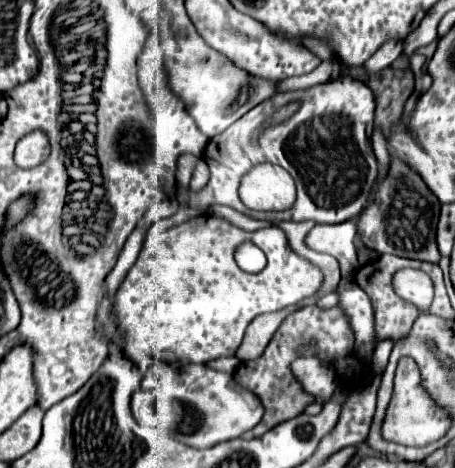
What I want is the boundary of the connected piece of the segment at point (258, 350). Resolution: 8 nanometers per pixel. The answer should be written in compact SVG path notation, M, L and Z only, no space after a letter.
M290 306L286 310L280 310L278 314L262 314L258 316L246 332L244 342L240 344L236 358L238 360L250 360L250 358L258 358L258 354L262 354L262 350L266 348L266 342L270 342L274 330L278 330L278 326L282 324L282 320L294 312L296 306Z

